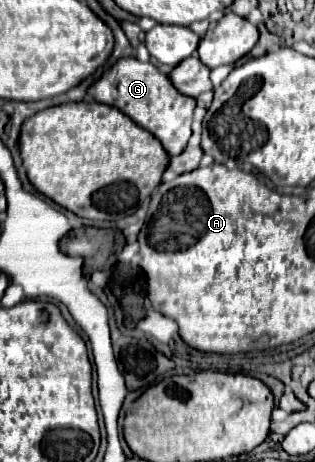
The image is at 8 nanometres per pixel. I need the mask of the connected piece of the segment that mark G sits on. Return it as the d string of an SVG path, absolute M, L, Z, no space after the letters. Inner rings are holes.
M121 58L107 72L103 72L99 80L95 80L87 88L87 94L95 102L119 108L135 124L151 132L163 144L169 156L181 154L181 150L187 146L191 138L191 120L193 120L195 100L177 92L171 86L169 76L159 72L159 68L153 62L139 62L137 58Z

